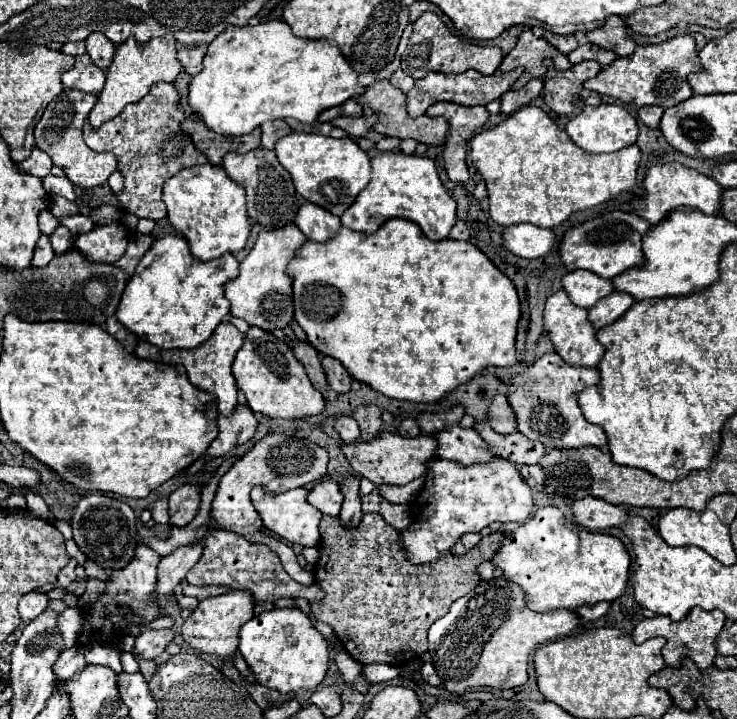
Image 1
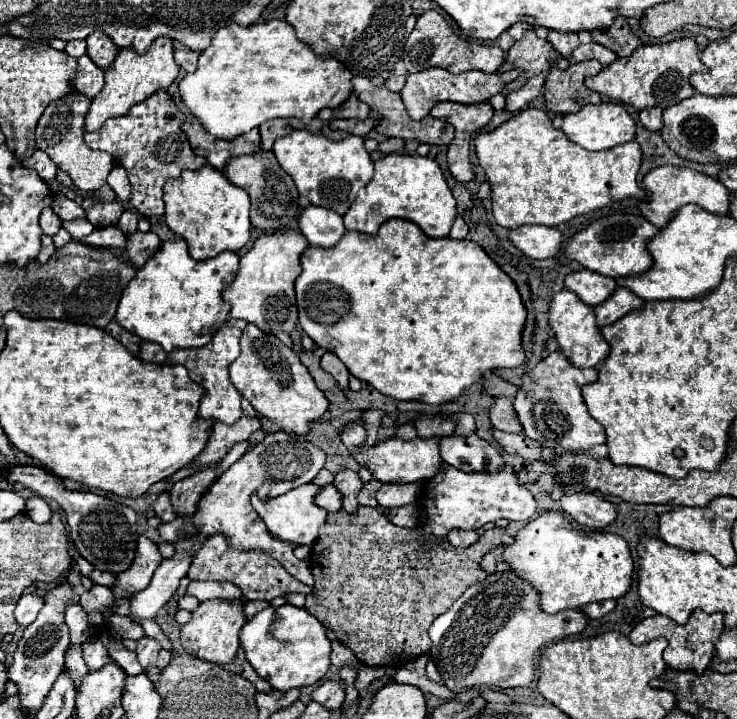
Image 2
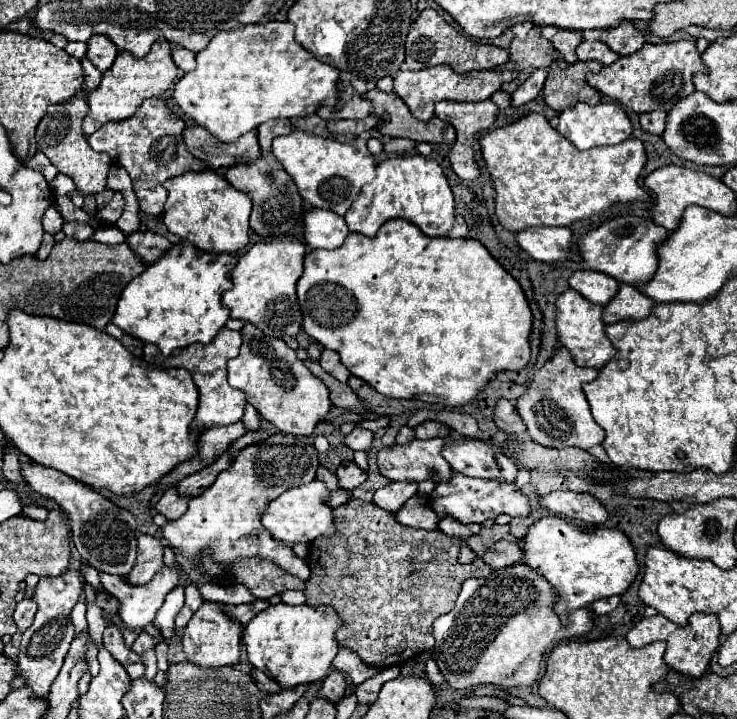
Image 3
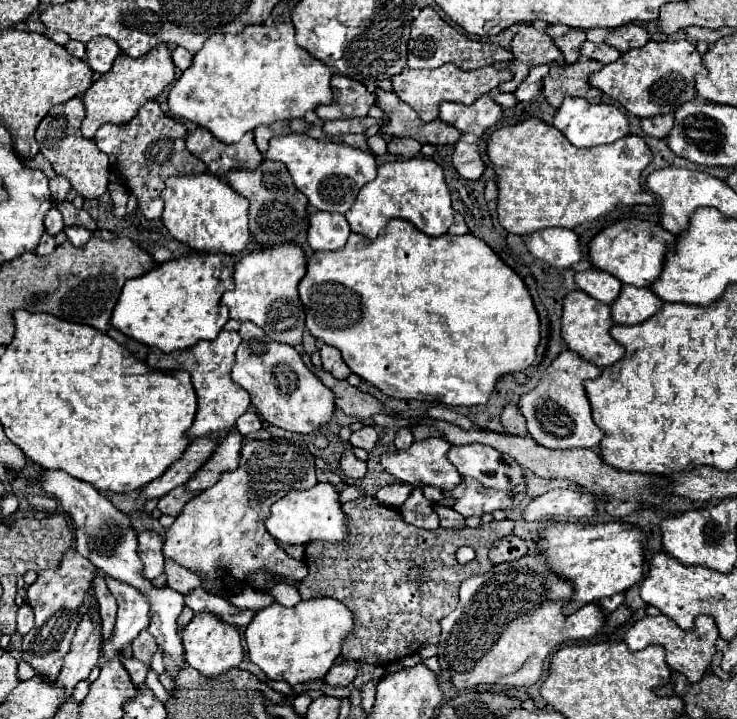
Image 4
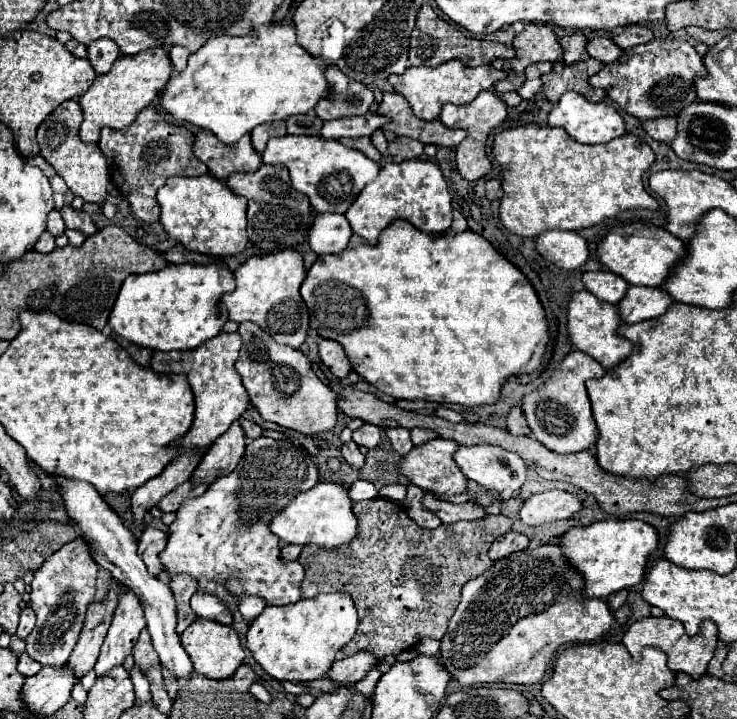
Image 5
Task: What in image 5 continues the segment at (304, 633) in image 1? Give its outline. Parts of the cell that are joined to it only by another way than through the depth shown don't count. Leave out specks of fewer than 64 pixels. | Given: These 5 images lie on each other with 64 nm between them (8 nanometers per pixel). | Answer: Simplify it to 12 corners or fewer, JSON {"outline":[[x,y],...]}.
{"outline":[[348,594],[266,606],[252,658],[294,684],[324,678],[358,628]]}

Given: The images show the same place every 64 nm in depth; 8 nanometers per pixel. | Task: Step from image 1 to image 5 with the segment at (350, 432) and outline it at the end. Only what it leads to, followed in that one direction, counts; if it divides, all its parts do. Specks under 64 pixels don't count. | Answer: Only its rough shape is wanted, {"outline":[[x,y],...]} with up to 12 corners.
{"outline":[[364,424],[352,434],[358,446],[376,448],[380,428]]}

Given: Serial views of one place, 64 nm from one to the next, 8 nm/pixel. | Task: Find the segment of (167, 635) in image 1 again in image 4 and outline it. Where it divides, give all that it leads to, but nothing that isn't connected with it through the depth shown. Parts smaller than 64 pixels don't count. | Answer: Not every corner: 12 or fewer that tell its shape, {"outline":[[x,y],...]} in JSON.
{"outline":[[148,666],[146,686],[166,702],[168,692],[158,682],[158,674]]}

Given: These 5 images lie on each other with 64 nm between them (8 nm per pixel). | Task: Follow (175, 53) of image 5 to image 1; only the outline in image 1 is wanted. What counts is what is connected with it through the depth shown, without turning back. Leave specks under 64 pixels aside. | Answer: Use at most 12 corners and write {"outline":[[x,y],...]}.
{"outline":[[206,46],[178,50],[178,60],[190,76],[202,70]]}

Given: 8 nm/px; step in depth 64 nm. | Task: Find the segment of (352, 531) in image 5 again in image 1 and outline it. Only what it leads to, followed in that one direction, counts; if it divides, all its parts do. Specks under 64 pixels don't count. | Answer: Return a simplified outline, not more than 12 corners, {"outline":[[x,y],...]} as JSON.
{"outline":[[254,486],[262,524],[290,544],[316,546],[322,514],[308,490]]}

